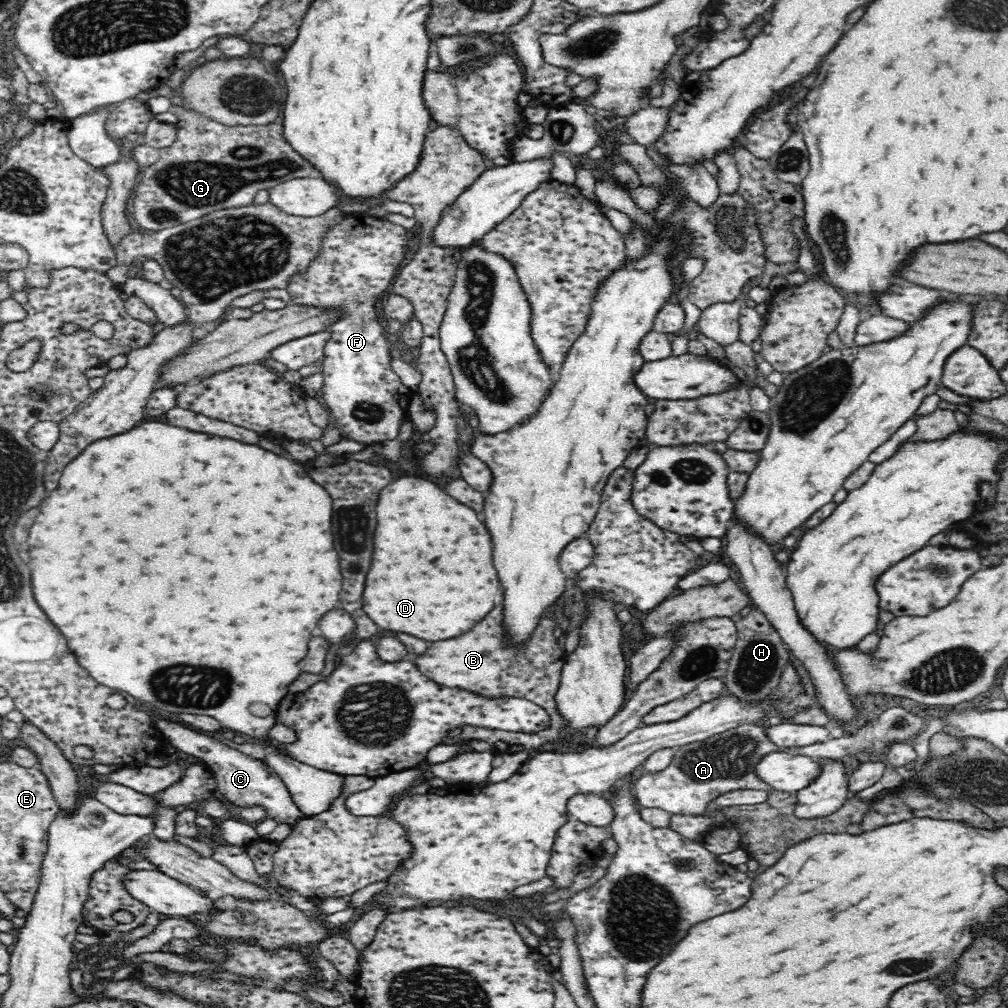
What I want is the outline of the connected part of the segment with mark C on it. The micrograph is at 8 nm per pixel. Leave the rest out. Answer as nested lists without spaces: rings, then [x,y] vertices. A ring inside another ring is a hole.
[[[159,719],[155,722],[155,726],[174,748],[194,757],[202,758],[206,767],[213,773],[216,791],[223,794],[224,798],[228,802],[232,802],[236,808],[260,806],[260,808],[264,808],[267,817],[276,820],[277,824],[293,825],[294,822],[309,817],[294,803],[286,783],[265,761],[242,754],[219,740],[212,740],[212,738],[204,736],[200,730],[179,724],[171,719]]]

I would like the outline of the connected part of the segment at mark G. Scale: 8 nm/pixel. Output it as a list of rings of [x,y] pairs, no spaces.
[[[178,104],[171,106],[169,112],[178,118],[177,122],[174,124],[177,127],[175,141],[165,149],[159,150],[160,160],[158,160],[156,164],[148,166],[146,171],[140,173],[140,184],[134,188],[135,199],[134,202],[131,202],[131,218],[133,218],[133,222],[138,226],[139,230],[142,230],[143,232],[161,231],[172,228],[202,218],[203,216],[208,216],[208,214],[218,212],[218,210],[250,206],[250,204],[253,204],[254,197],[258,192],[260,192],[260,190],[278,185],[280,182],[286,182],[286,180],[293,180],[296,178],[314,178],[317,176],[317,173],[311,168],[310,163],[300,157],[299,154],[296,153],[294,149],[291,149],[290,145],[288,145],[284,140],[284,137],[282,136],[283,124],[270,123],[262,126],[226,126],[195,112],[189,106],[184,108],[184,106],[178,106]]]

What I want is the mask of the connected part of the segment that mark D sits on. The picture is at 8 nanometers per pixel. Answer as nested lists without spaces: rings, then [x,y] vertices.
[[[406,476],[394,480],[380,492],[376,512],[378,526],[374,532],[374,556],[366,576],[362,608],[378,628],[438,642],[468,632],[494,608],[502,582],[492,564],[490,536],[482,522],[478,522],[474,510],[448,496],[436,484]]]

